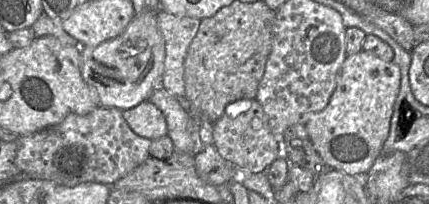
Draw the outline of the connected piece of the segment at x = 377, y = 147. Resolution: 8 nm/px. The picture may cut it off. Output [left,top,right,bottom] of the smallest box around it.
[304,51,400,175]

